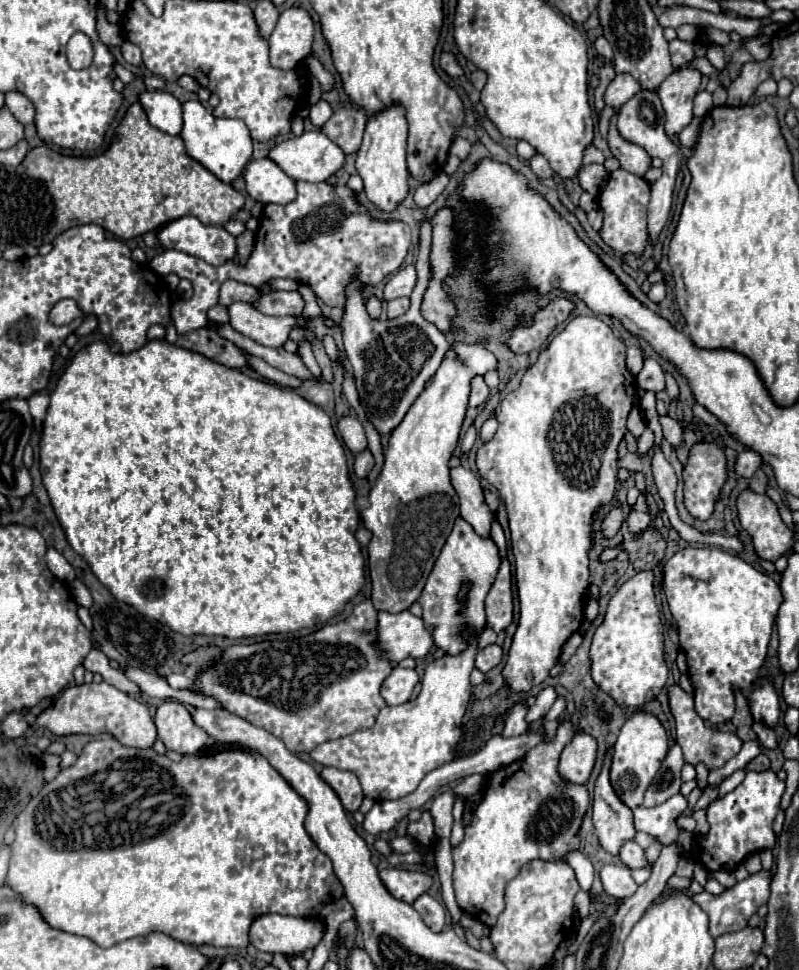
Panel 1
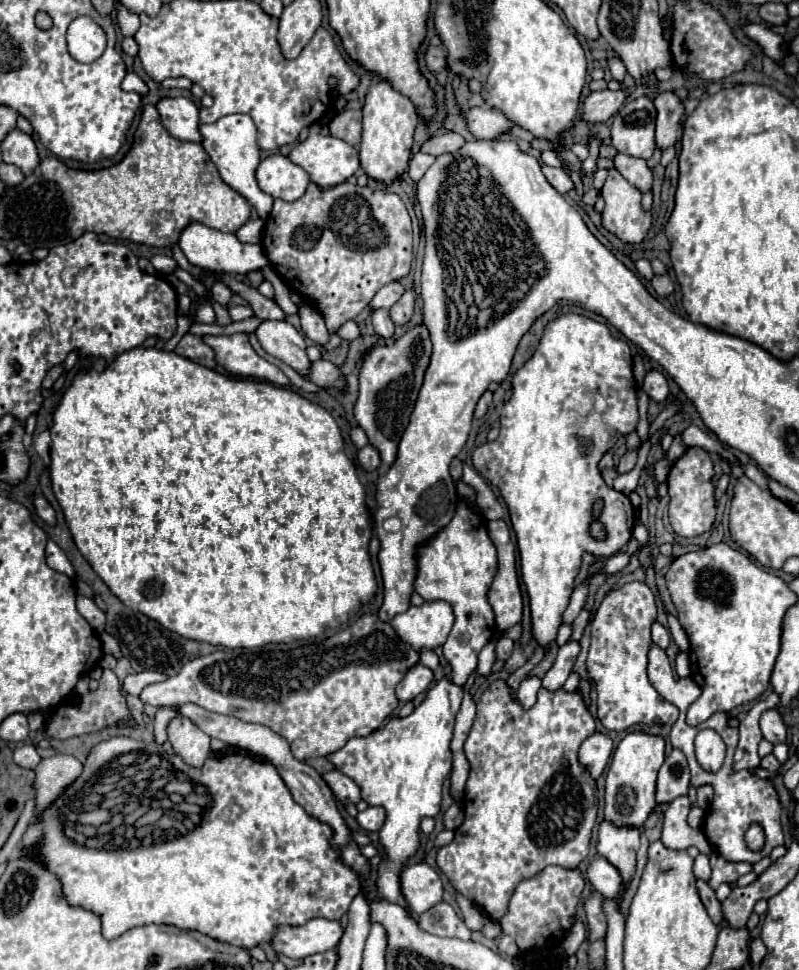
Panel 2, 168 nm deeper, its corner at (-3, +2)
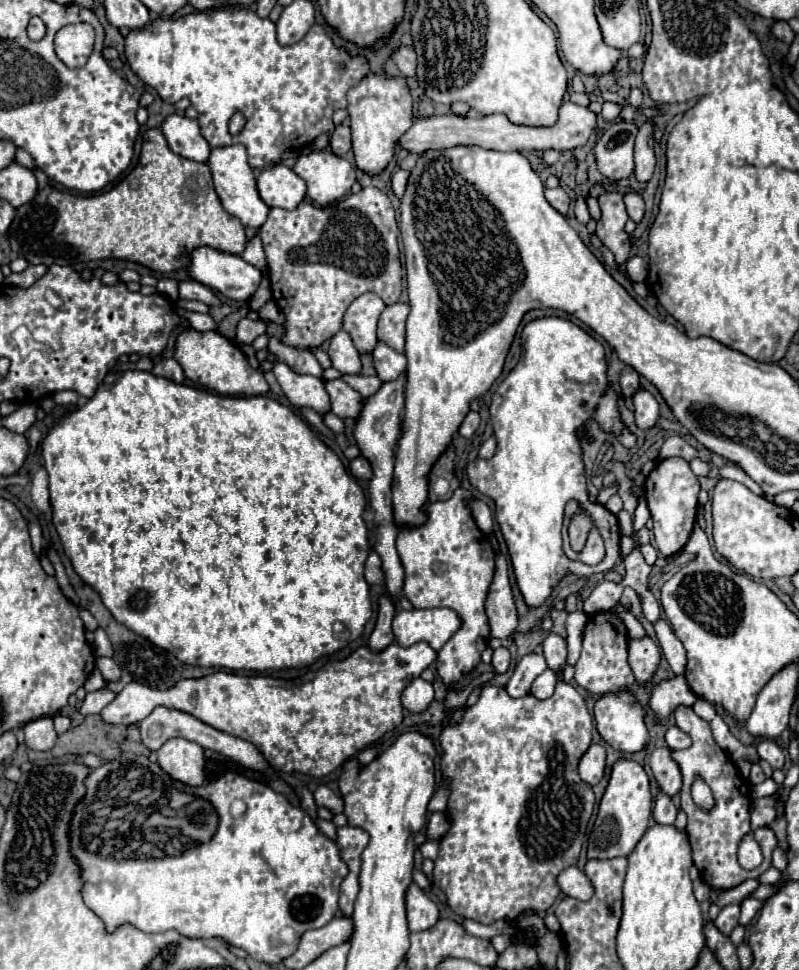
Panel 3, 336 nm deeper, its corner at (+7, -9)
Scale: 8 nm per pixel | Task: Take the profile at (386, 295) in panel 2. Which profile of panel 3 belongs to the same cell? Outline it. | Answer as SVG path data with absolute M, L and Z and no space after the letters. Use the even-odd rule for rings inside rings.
M364 293L350 303L344 313L342 329L352 337L360 355L372 355L376 347L376 323L386 305L378 295Z

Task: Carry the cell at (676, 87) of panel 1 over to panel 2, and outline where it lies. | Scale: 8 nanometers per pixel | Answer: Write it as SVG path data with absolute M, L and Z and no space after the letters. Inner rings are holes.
M666 90L654 98L656 104L656 146L668 148L670 144L678 142L684 134L682 116L684 116L684 102L678 98L676 92Z

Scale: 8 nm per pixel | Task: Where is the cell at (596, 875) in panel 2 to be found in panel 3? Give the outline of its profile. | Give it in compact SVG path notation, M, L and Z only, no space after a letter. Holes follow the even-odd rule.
M566 867L558 873L556 883L560 887L560 891L566 897L574 897L580 901L588 901L590 895L594 895L594 889L590 887L590 881L586 879L586 875L578 869L578 867Z

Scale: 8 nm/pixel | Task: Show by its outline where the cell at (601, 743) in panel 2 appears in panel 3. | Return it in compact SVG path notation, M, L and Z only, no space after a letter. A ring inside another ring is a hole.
M590 745L590 749L584 753L578 765L580 777L588 785L596 785L604 777L606 769L606 749L602 745Z

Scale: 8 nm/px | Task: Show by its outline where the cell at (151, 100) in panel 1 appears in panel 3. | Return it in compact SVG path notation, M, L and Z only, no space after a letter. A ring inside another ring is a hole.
M170 115L162 123L162 133L176 155L192 159L192 161L208 163L210 145L202 137L200 125L196 119L188 119L184 115Z

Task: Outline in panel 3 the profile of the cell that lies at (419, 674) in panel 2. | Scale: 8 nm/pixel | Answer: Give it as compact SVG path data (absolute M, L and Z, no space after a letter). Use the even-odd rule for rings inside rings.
M416 677L402 693L402 705L412 713L426 711L432 701L434 701L434 687L422 677Z

